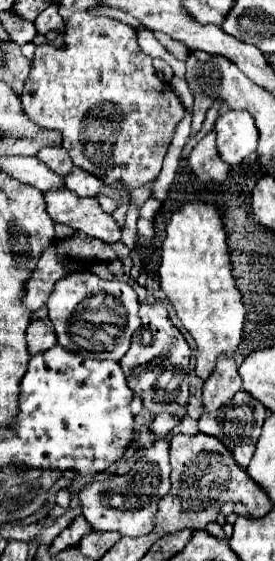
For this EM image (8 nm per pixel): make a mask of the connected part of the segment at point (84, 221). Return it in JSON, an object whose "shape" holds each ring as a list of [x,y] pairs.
{"shape":[[[49,189],[43,193],[49,217],[55,223],[61,225],[69,225],[77,231],[83,231],[89,237],[101,239],[103,243],[115,243],[121,239],[121,229],[115,223],[115,219],[111,219],[111,215],[107,215],[101,205],[97,203],[95,197],[85,197],[79,199],[77,195],[73,195],[73,191],[69,189]]]}

